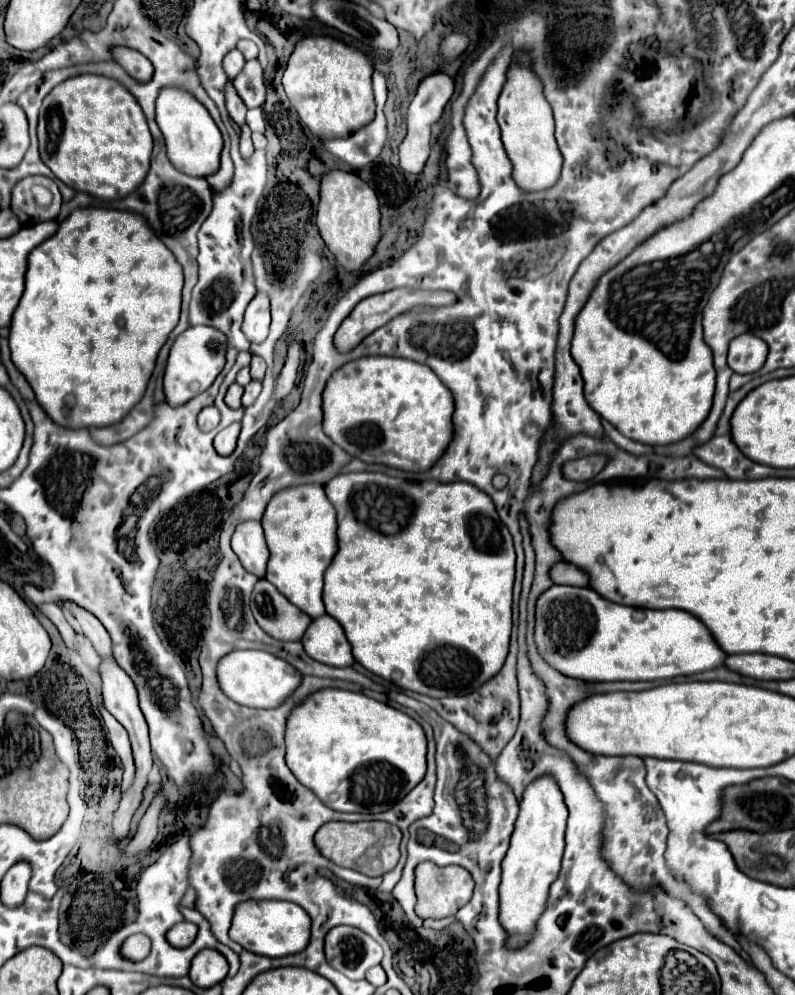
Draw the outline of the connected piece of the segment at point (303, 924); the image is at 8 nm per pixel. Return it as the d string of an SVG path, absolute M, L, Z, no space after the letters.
M245 901L237 905L229 935L251 953L271 959L289 957L301 953L309 945L311 917L297 903L291 901Z

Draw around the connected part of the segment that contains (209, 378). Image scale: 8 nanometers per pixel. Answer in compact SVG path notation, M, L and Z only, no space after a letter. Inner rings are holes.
M197 325L197 327L189 327L187 331L183 331L173 341L171 351L169 351L169 359L167 359L167 371L165 371L165 379L163 379L167 403L169 405L183 405L189 399L193 399L195 395L199 395L205 389L209 389L213 385L215 377L225 367L225 351L227 351L227 335L223 335L215 327ZM209 339L211 341L219 341L219 351L217 353L211 353L207 349Z

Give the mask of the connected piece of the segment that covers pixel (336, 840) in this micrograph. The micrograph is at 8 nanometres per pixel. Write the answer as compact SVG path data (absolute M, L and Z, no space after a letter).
M329 821L315 833L315 845L321 851L321 855L325 855L337 865L355 869L369 877L381 877L397 865L399 841L401 831L385 821L359 821L359 823Z

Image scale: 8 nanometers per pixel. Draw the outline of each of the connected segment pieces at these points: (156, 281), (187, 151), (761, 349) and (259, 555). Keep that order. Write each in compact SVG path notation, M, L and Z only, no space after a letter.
M77 209L59 225L59 231L57 235L53 235L53 239L47 239L45 243L41 243L41 247L35 247L31 251L27 277L25 277L25 293L13 315L9 331L9 349L11 349L11 361L29 381L39 405L53 419L53 423L57 423L59 427L81 429L81 427L109 427L123 421L123 417L131 411L131 407L135 407L145 395L147 383L155 369L157 353L165 345L167 335L173 331L173 327L179 321L181 289L183 289L183 273L179 263L173 259L173 253L157 239L157 235L153 235L153 229L149 229L145 219L133 213L111 211L111 209Z
M167 87L157 97L157 125L165 137L167 157L181 173L191 177L209 177L219 169L219 155L223 149L221 131L207 113L207 109L187 91Z
M739 335L729 345L727 363L735 373L757 373L767 359L767 343L751 335Z
M247 521L237 525L233 539L231 539L231 547L235 551L235 555L239 557L241 565L257 575L259 579L265 577L267 573L267 561L269 561L269 549L263 537L263 527L259 521Z

